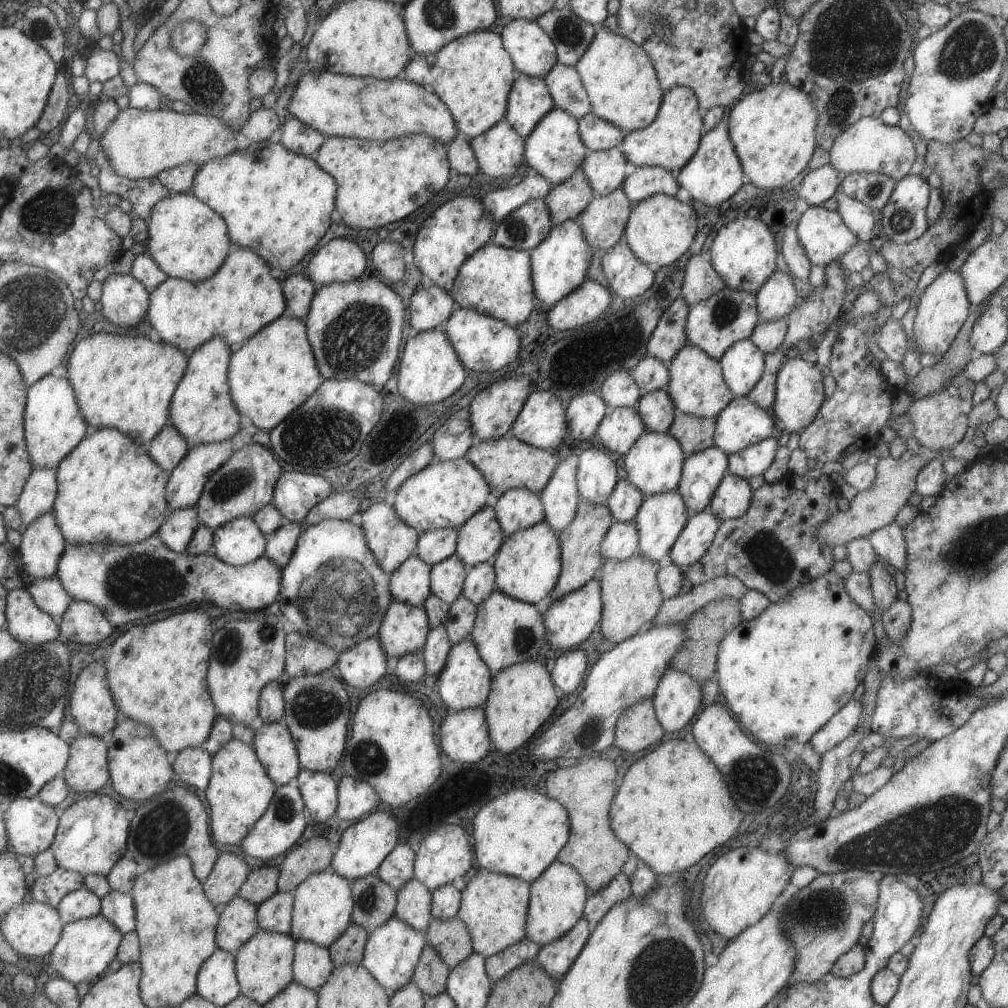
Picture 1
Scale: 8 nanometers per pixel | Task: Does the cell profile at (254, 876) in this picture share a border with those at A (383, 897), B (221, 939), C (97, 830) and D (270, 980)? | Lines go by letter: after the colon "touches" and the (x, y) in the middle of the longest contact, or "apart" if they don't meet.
A: apart
B: touches (246, 899)
C: apart
D: apart

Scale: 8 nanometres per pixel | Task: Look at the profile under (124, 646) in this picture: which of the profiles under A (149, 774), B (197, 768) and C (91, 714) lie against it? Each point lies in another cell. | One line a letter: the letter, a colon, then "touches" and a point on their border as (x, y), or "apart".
A: touches (147, 726)
B: touches (188, 746)
C: touches (109, 689)

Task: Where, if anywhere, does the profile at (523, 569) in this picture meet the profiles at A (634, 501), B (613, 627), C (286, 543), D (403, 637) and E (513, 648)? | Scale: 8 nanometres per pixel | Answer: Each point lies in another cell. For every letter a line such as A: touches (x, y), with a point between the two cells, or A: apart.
A: apart
B: apart
C: apart
D: apart
E: touches (513, 597)

